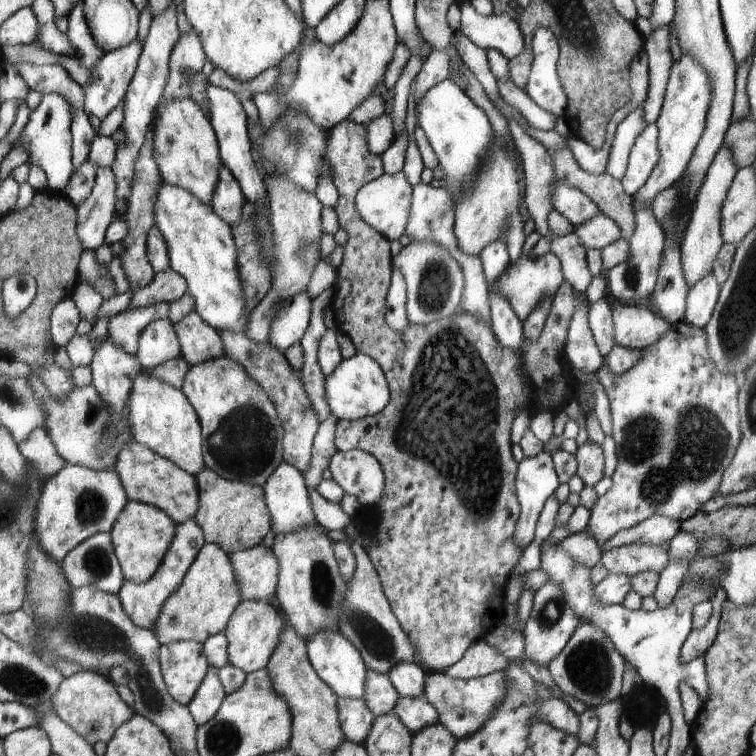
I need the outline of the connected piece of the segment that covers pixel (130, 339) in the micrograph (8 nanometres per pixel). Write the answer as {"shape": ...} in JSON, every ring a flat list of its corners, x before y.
{"shape":[[162,301,149,307,140,307,133,311,124,311,108,323,109,340,124,352,135,355,137,342,143,328,152,321,166,319,169,313,169,301]]}

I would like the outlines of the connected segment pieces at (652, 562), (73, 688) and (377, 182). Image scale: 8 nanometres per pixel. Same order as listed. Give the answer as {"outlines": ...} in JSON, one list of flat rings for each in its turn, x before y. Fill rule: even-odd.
{"outlines":[[[634,543,622,545,603,551,601,554,601,562,608,573,624,573,631,576,636,573,652,571,656,574,660,574,665,569,665,566,671,561,667,553,668,547,669,543,660,546]],[[80,670,69,677,64,676,64,680,50,702,56,716,91,745,100,741,107,743,114,736,116,729,130,720,134,714,134,710,128,708,121,699,113,681,109,681,106,675,94,670]],[[384,173,372,182,360,187,355,196,355,207,362,220,381,232,389,241,398,241,405,234,409,219,413,186,404,173]]]}

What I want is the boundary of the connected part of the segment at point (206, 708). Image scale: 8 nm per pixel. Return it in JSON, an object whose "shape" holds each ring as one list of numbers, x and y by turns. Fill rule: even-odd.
{"shape":[[210,667,196,694,187,704,198,727,204,726,216,716,226,695,216,669]]}

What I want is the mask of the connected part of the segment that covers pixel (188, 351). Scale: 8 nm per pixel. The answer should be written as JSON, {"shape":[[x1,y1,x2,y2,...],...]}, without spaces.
{"shape":[[194,310,180,322,173,323,173,329,179,340,181,357,194,366,210,359,224,356,224,347,217,333]]}

